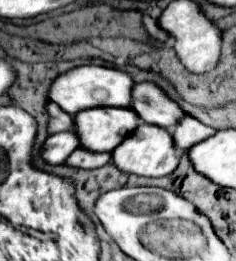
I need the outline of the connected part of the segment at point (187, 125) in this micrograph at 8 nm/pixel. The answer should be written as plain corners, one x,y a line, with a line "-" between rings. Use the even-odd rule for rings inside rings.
184,116
182,122
178,126
174,126
170,132
172,132
174,144
176,144
176,148
180,152
186,152
188,146
194,146
196,142
202,142
204,138
208,138
210,134
214,134
212,128
204,126
202,122
198,122
192,116

